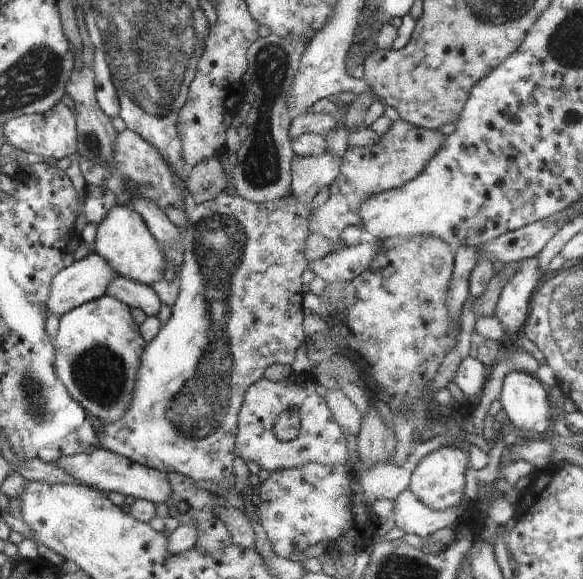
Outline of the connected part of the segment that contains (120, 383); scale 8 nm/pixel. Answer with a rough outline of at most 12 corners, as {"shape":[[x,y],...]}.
{"shape":[[104,295],[62,317],[57,374],[105,424],[132,405],[145,342]]}

